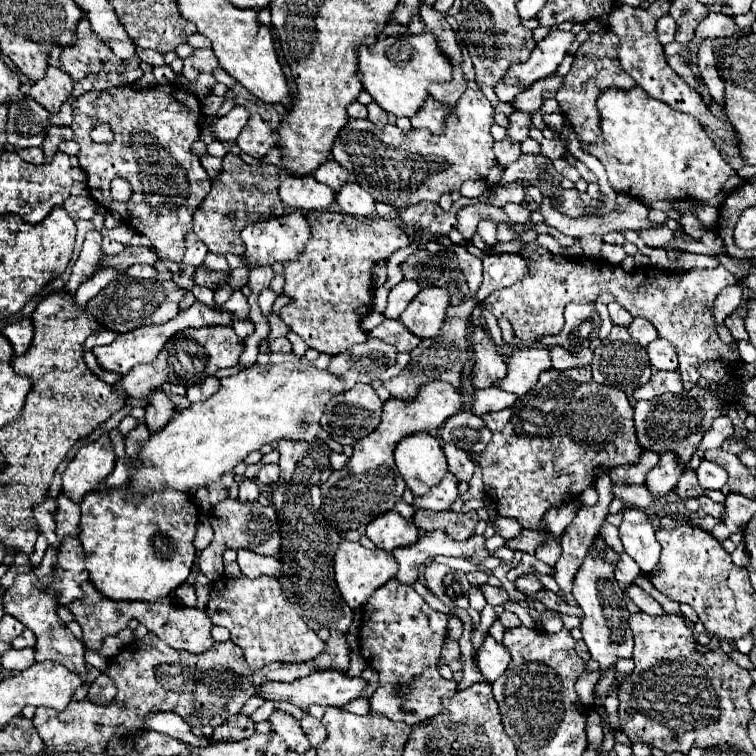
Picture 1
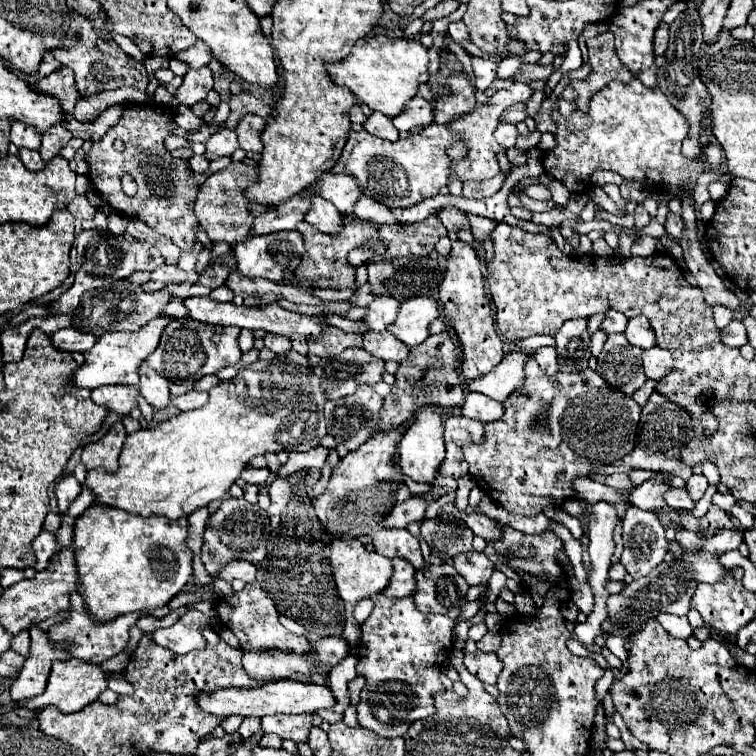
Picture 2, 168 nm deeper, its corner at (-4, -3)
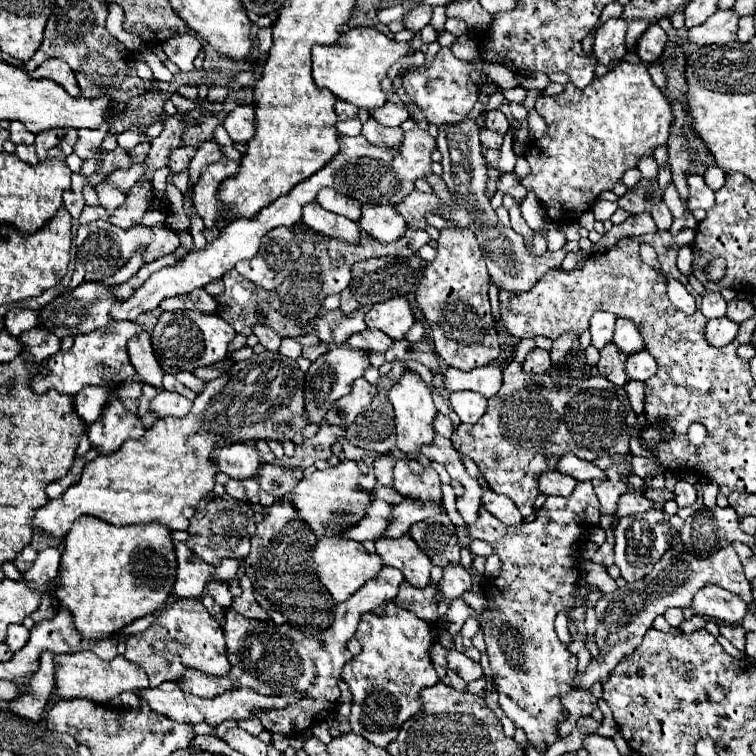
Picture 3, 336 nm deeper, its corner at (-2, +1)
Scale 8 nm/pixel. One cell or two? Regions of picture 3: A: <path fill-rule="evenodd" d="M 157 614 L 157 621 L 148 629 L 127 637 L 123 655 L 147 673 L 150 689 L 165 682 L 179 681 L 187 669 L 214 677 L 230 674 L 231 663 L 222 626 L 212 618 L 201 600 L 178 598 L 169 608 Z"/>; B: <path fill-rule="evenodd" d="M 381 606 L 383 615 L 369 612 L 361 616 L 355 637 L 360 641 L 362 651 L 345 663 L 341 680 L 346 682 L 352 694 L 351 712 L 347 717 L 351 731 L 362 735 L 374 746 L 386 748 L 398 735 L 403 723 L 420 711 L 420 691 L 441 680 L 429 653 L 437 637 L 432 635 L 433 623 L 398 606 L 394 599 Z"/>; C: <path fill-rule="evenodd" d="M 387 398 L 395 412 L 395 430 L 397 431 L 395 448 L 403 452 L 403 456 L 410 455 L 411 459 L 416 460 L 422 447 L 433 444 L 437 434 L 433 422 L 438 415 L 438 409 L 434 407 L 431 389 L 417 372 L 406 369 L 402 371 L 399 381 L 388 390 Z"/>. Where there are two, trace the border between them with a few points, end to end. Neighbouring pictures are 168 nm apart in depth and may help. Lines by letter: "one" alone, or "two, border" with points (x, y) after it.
A: one
B: one
C: one

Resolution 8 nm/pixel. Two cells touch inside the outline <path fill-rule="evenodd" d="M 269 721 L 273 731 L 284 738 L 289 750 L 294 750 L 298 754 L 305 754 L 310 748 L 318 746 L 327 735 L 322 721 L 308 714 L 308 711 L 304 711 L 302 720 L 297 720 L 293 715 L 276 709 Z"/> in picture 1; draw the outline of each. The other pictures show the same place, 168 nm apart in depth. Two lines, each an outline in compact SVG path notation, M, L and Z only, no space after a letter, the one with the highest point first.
M276 709L270 716L269 721L272 724L273 731L284 738L289 750L294 750L298 754L305 754L307 750L313 748L308 735L301 728L299 720L293 715Z
M304 711L304 716L302 716L302 720L299 720L299 722L313 747L318 746L325 740L327 731L320 719L314 718L314 716L308 714L308 711Z

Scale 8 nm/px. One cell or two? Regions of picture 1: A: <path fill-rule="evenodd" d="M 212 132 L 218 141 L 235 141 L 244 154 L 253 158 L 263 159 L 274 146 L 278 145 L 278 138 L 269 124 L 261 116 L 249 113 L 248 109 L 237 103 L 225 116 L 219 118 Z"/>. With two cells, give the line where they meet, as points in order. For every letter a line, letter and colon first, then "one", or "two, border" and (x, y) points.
A: two, border (252, 114), (239, 131), (235, 141)

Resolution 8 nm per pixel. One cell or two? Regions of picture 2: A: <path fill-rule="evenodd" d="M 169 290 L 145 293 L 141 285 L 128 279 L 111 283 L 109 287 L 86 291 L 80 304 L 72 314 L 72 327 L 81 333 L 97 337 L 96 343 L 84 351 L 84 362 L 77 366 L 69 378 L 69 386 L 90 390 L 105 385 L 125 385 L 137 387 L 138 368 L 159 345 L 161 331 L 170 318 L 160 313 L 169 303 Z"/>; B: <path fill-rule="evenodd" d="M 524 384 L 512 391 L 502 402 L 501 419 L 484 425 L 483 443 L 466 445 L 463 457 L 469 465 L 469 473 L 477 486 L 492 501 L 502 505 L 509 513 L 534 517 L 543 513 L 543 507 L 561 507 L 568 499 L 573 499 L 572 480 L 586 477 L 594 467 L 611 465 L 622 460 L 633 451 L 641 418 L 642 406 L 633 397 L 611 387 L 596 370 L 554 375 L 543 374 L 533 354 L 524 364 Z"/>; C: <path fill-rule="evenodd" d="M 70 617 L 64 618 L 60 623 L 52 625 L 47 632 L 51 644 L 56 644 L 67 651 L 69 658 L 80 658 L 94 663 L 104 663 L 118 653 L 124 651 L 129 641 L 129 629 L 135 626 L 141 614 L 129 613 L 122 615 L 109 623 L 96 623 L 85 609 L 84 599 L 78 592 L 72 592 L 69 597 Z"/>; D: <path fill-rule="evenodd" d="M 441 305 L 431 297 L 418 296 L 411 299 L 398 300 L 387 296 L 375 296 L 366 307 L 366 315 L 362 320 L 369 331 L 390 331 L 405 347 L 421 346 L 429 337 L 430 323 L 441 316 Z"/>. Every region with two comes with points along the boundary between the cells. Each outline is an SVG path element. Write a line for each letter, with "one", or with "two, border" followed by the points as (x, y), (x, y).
A: two, border (160, 316), (152, 318), (136, 330), (108, 331), (97, 338)
B: one
C: one
D: two, border (403, 300), (399, 304), (395, 317), (386, 327), (387, 329)

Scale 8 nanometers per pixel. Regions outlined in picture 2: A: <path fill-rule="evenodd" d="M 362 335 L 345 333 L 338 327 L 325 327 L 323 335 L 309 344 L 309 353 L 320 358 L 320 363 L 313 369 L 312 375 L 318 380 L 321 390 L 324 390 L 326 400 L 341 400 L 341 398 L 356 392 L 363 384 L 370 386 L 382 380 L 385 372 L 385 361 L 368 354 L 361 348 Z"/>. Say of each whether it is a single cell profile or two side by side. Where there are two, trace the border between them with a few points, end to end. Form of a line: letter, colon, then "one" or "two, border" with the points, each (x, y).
A: two, border (360, 348), (348, 347), (333, 356), (320, 358)

